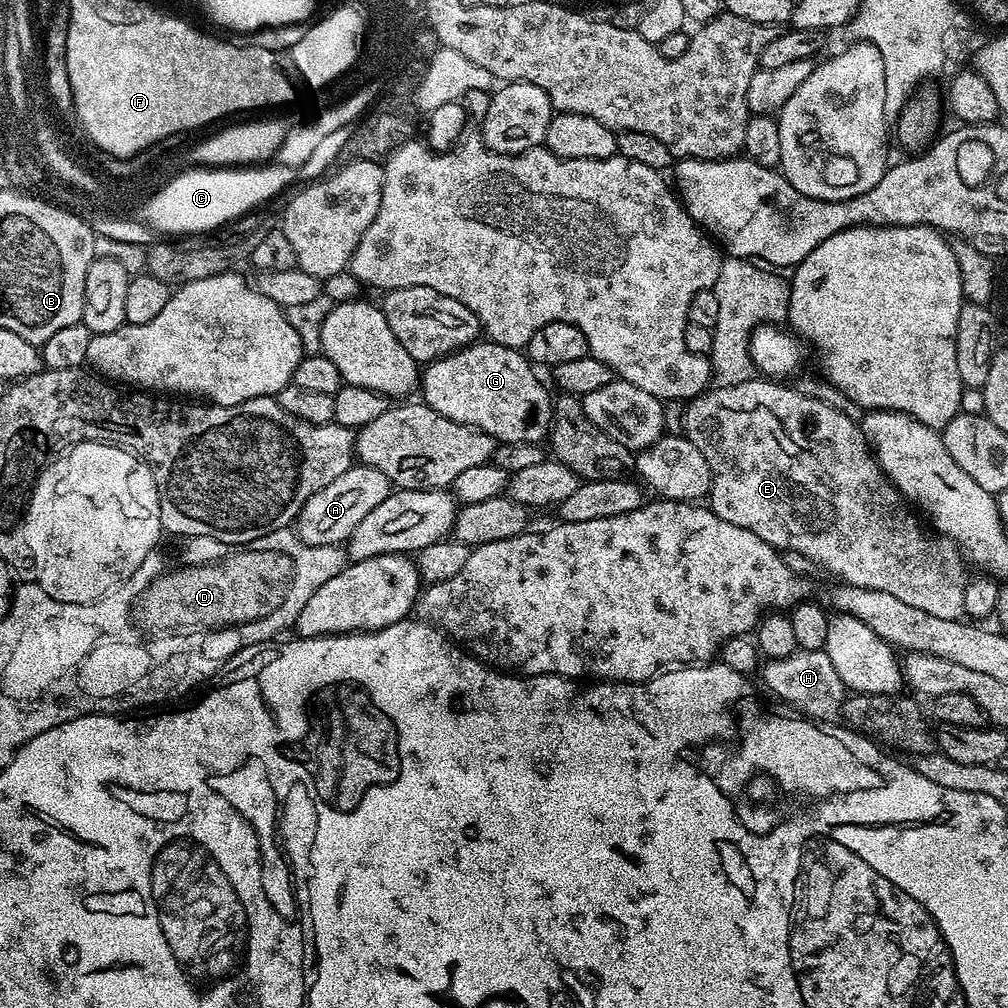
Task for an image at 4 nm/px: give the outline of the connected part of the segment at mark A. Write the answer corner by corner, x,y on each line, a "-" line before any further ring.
357,463
348,468
346,474
338,474
330,486
322,486
322,490
307,497
296,516
295,535
304,544
318,546
319,544
335,544
347,541
352,535
354,526
378,506
378,502
385,500
389,494
390,485
386,474
382,474
373,468
367,468
365,464

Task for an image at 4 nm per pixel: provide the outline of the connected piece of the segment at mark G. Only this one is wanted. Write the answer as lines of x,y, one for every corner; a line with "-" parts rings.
477,342
466,348
459,348
440,360
434,360
422,372
423,403
428,404
438,414
459,424
477,428
501,444
540,444
549,435
552,427
553,393
548,393
536,381
537,369
533,367
525,353
519,348
507,348
491,342

